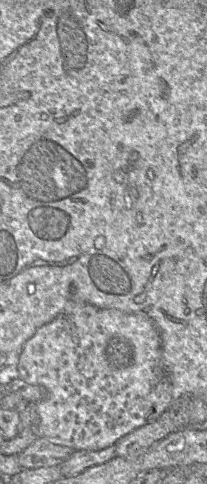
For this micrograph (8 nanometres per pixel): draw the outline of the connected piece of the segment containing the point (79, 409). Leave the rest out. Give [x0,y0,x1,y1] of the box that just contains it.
[17,303,172,450]

